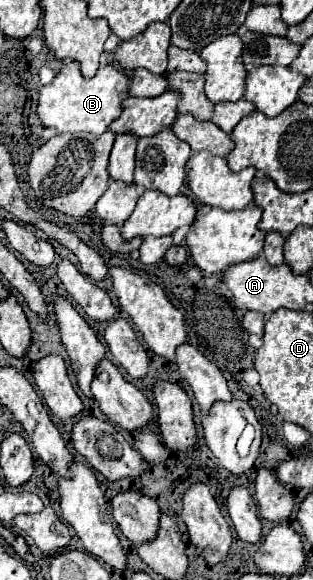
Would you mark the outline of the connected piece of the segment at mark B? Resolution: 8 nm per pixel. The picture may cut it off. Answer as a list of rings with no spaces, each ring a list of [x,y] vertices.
[[[67,63],[49,85],[41,87],[37,115],[43,127],[53,127],[57,129],[57,133],[85,131],[101,135],[107,129],[107,123],[115,119],[115,113],[119,113],[119,103],[127,95],[127,87],[127,75],[115,65],[105,65],[93,79],[87,79],[81,75],[77,63]]]

